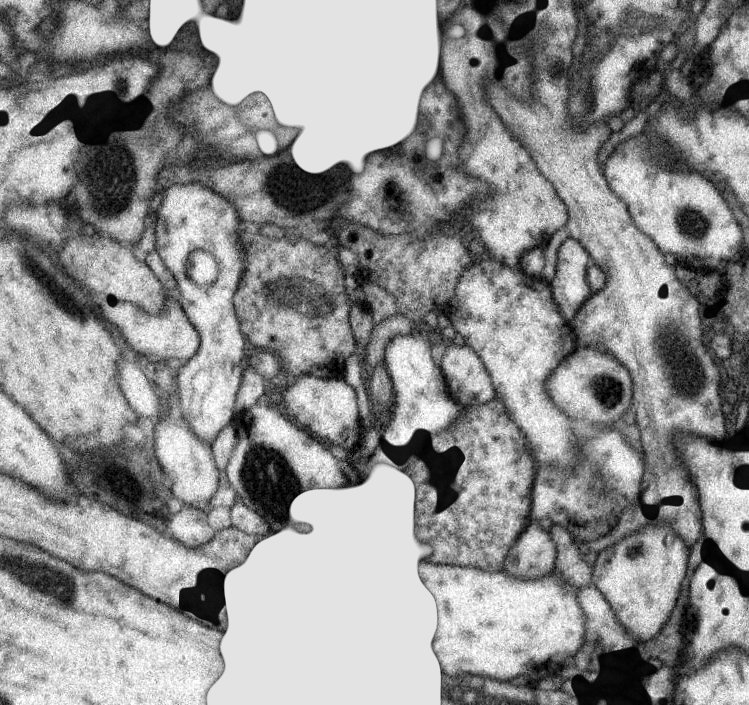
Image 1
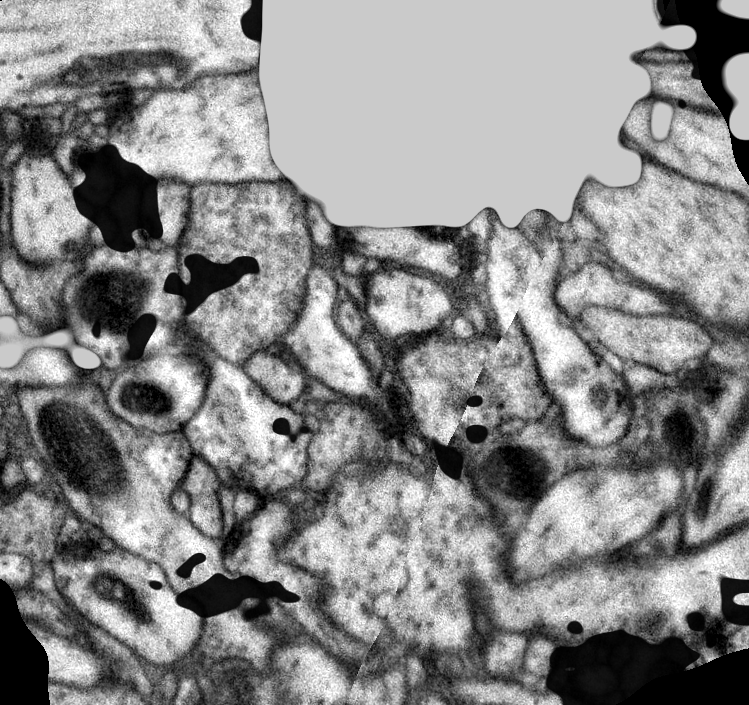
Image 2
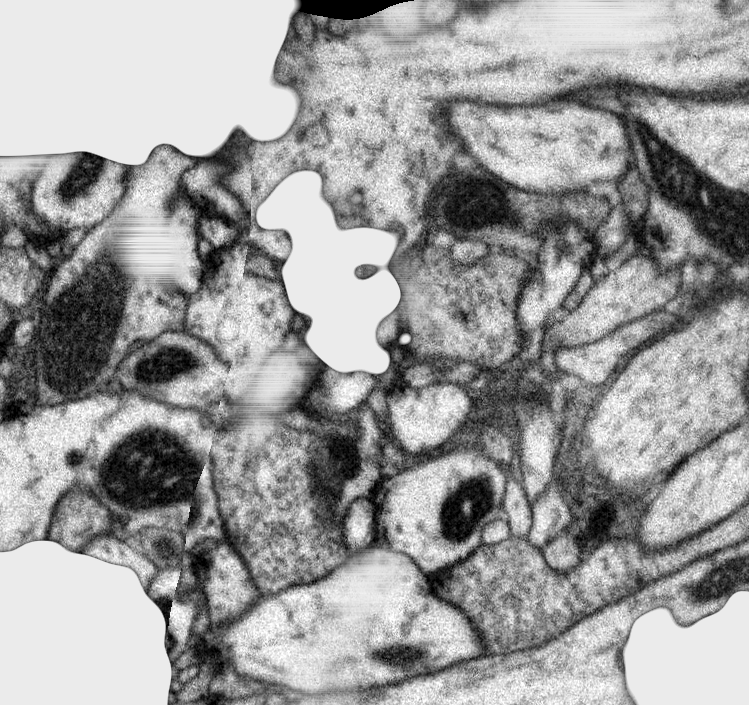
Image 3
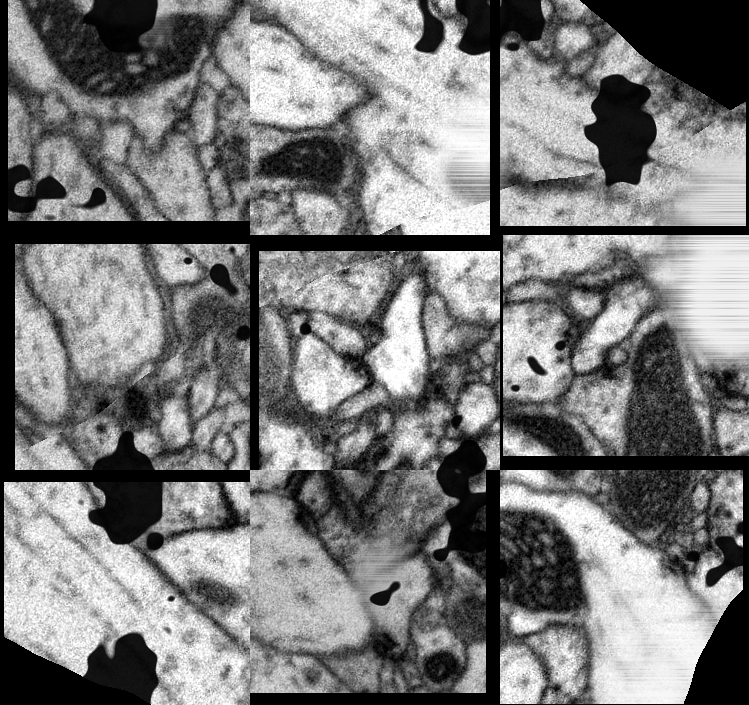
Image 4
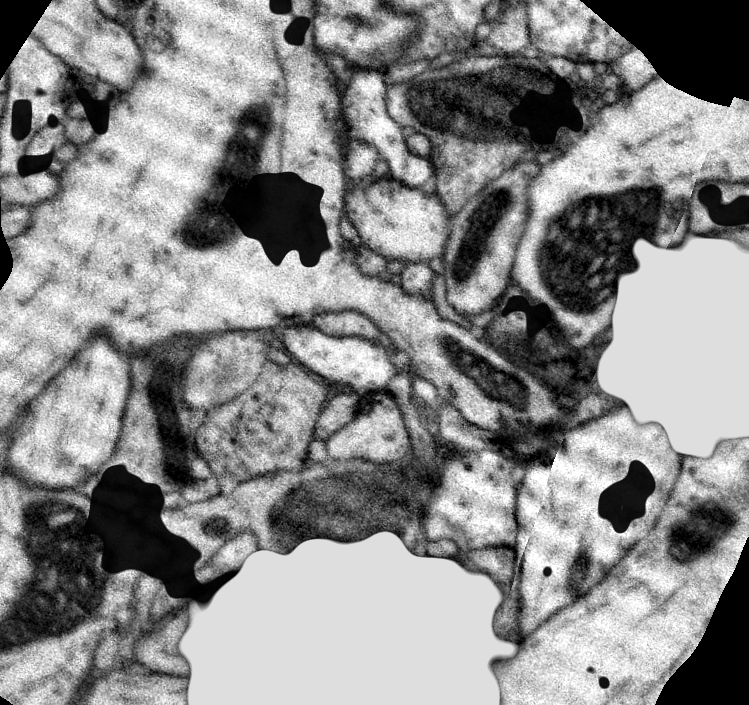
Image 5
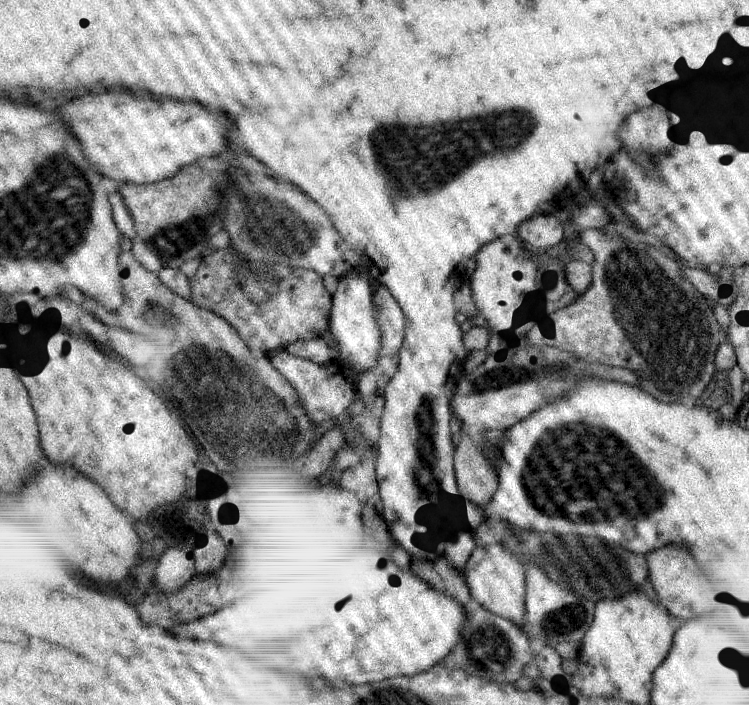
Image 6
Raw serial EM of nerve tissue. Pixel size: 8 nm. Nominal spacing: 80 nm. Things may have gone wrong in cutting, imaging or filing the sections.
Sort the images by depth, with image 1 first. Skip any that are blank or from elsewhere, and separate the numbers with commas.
1, 2, 3, 4, 5, 6

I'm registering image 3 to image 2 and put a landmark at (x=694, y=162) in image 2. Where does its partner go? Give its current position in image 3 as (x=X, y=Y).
(x=721, y=449)

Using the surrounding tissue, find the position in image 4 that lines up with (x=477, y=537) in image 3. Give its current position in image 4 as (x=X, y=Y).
(x=233, y=460)

